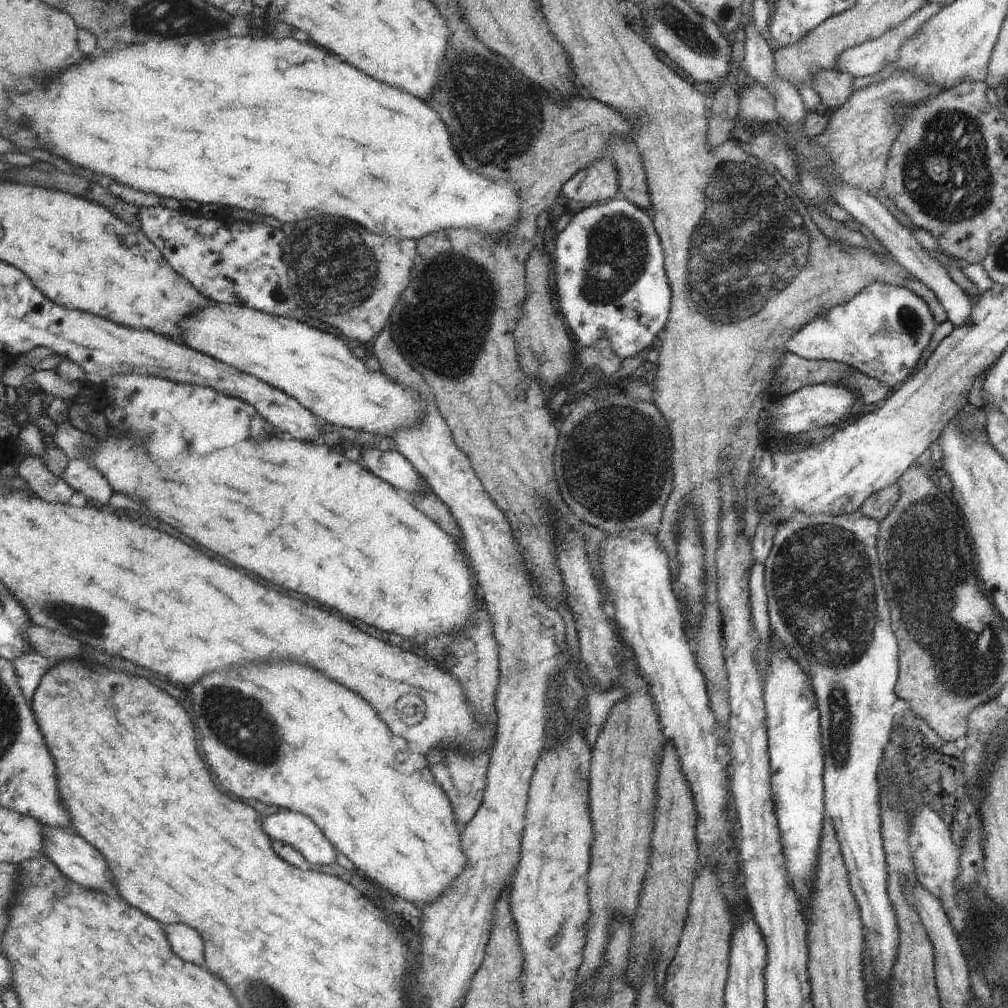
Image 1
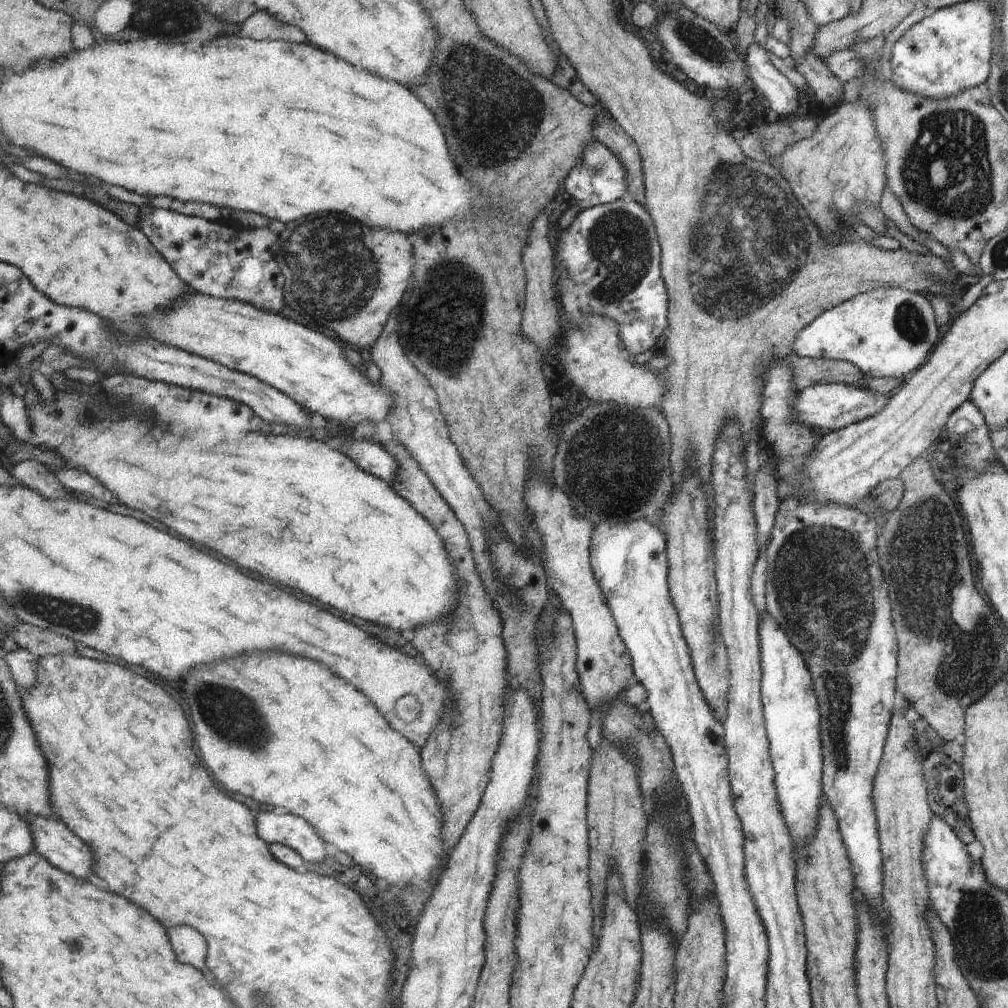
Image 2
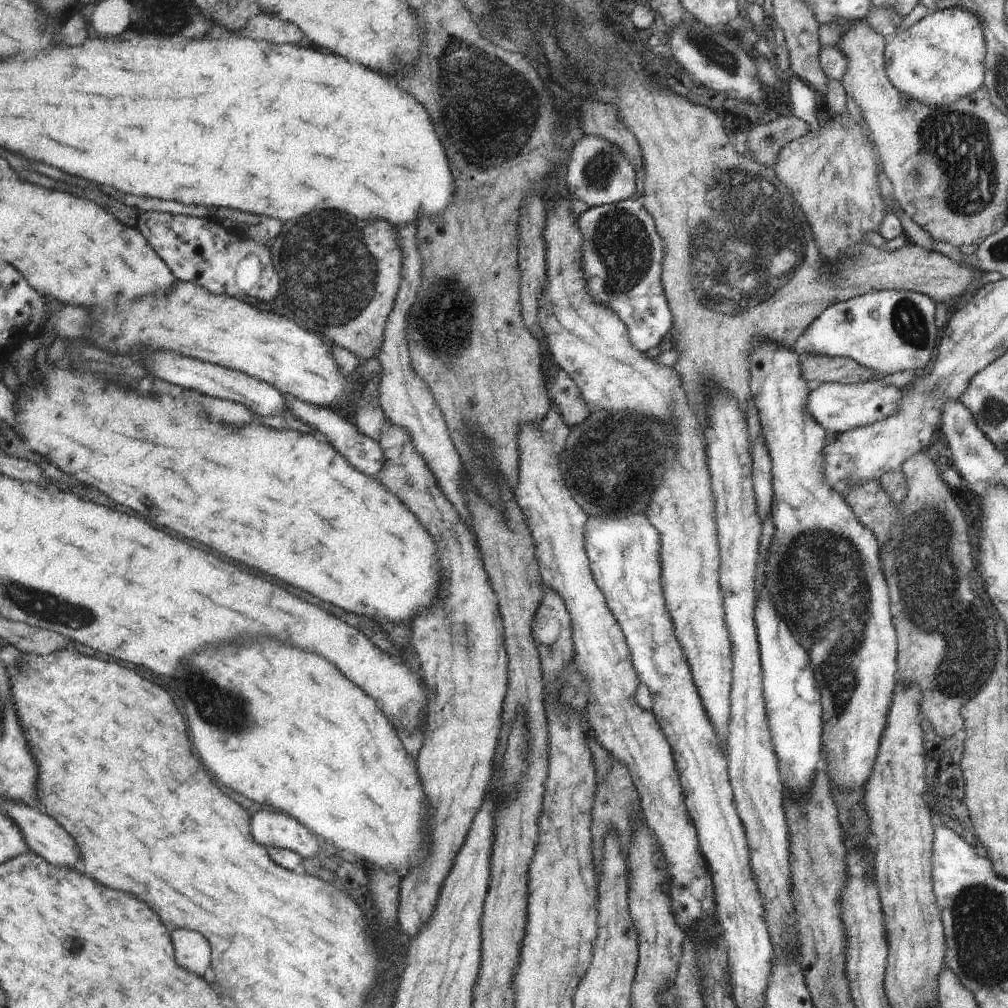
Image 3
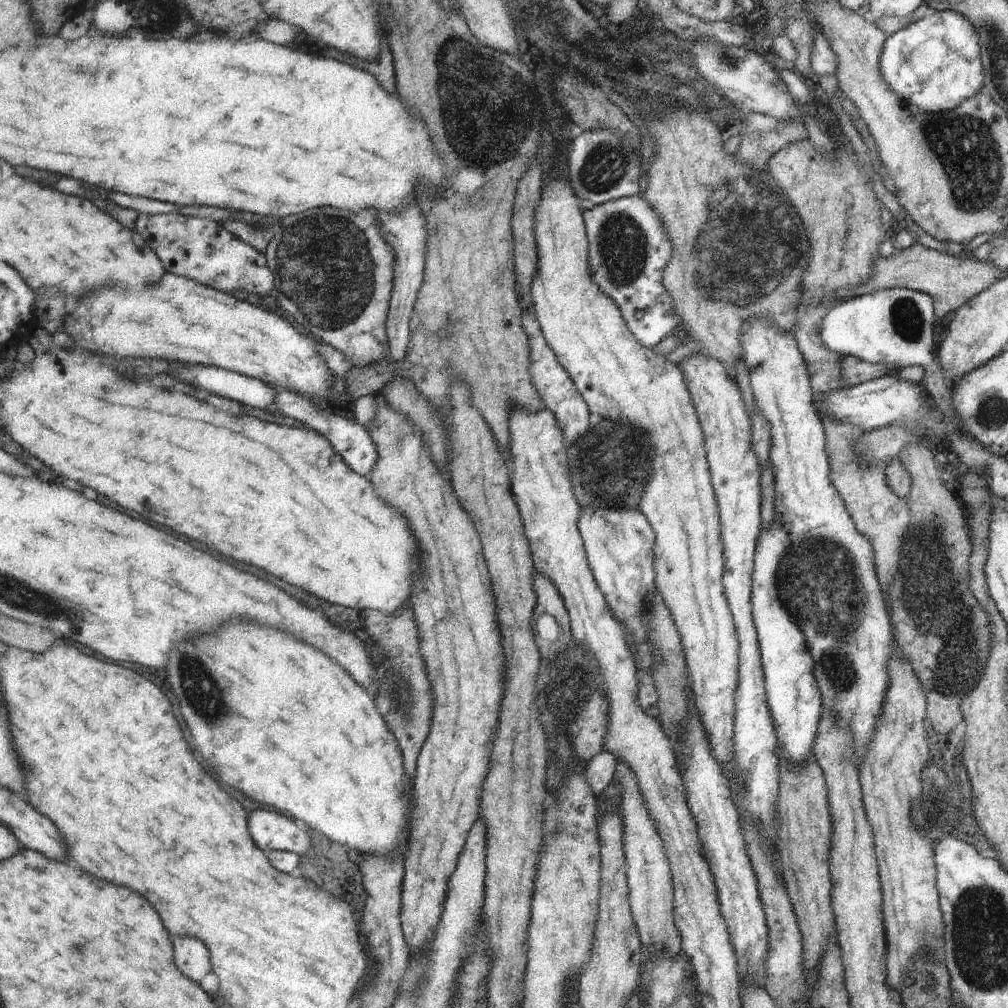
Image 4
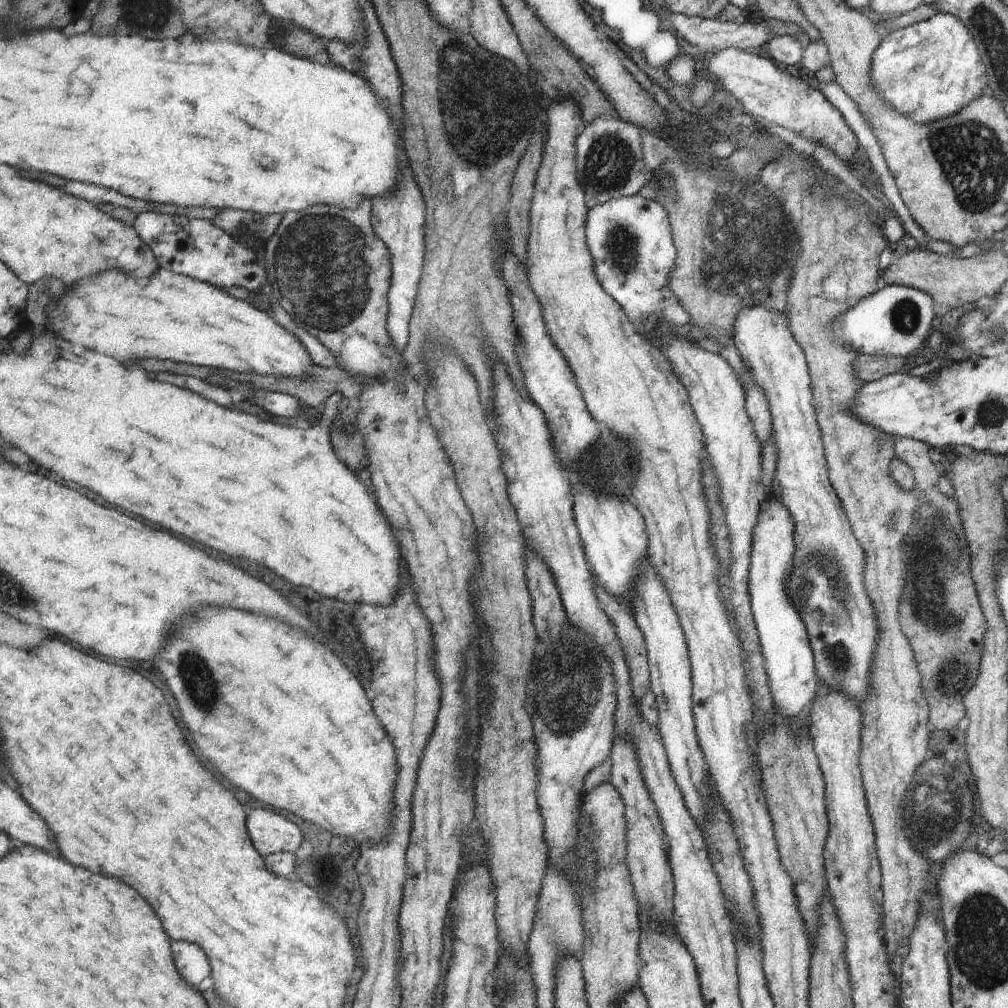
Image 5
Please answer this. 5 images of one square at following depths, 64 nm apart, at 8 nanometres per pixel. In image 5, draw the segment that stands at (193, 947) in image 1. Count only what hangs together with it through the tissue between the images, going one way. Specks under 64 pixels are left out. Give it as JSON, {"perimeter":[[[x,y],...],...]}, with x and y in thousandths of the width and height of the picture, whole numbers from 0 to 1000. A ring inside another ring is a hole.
{"perimeter":[[[172,935],[172,944],[174,944],[174,952],[180,968],[186,974],[189,974],[193,980],[197,980],[195,976],[199,976],[203,970],[209,968],[207,950],[199,944],[197,937]]]}

